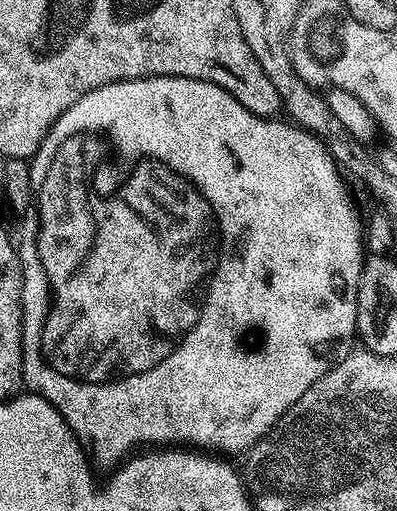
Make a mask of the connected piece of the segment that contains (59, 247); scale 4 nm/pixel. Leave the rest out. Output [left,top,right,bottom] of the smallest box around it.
[17,75,365,469]

